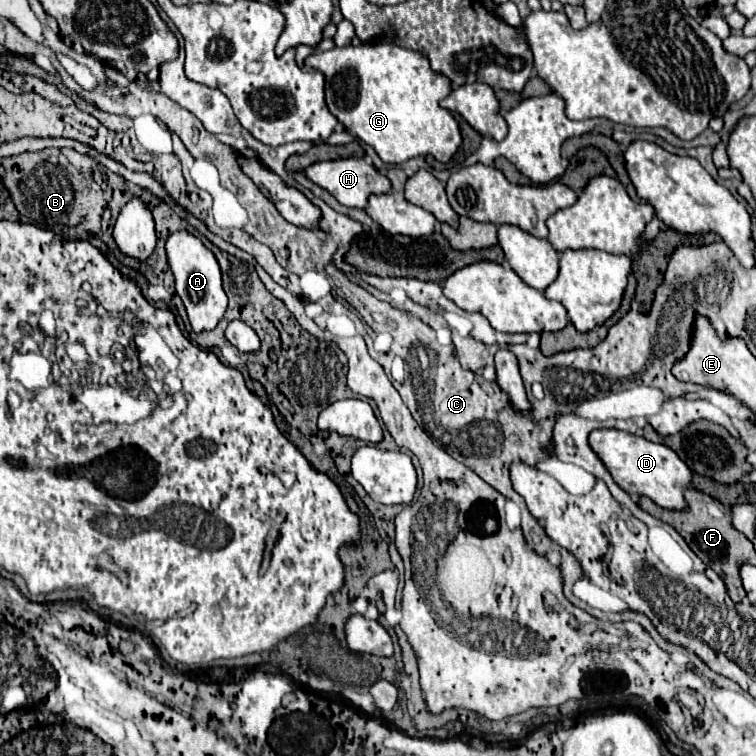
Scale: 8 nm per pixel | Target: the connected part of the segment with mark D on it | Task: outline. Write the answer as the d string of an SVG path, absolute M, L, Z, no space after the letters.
M596 429L590 433L590 447L604 461L614 481L630 495L644 495L670 511L684 511L688 503L684 491L692 483L692 471L688 465L666 445L652 443L644 437L618 431L618 429Z

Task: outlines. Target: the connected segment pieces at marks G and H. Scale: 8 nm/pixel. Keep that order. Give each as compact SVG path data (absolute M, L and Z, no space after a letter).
M368 43L360 47L348 45L348 47L334 47L330 51L312 53L304 63L306 67L324 73L326 105L330 113L352 135L374 147L384 163L404 163L418 155L432 155L434 159L448 163L462 145L462 133L458 121L452 117L448 109L442 109L438 103L452 91L452 83L442 73L432 71L428 57L424 57L420 51L392 43Z
M336 159L336 161L320 161L314 163L306 169L306 175L326 191L330 191L342 205L346 207L358 207L364 209L368 203L370 195L380 195L380 193L390 193L392 183L386 175L382 175L374 165L366 163L364 159Z

